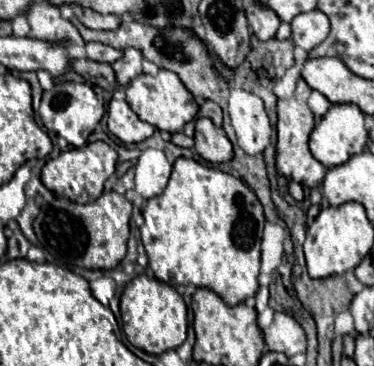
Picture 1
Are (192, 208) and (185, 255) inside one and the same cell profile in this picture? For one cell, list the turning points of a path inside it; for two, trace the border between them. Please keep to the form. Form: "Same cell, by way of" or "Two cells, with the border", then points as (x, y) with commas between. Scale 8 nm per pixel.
Same cell, by way of (191, 232)

